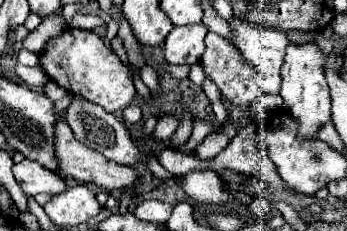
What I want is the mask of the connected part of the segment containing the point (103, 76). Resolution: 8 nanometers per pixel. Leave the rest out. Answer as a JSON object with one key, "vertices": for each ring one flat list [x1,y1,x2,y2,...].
{"vertices":[[64,29,48,41,44,53,40,55,40,65,48,77,66,91,104,107,108,113,114,113,128,107,137,92,128,68,114,51,106,49,106,41,92,31]]}

